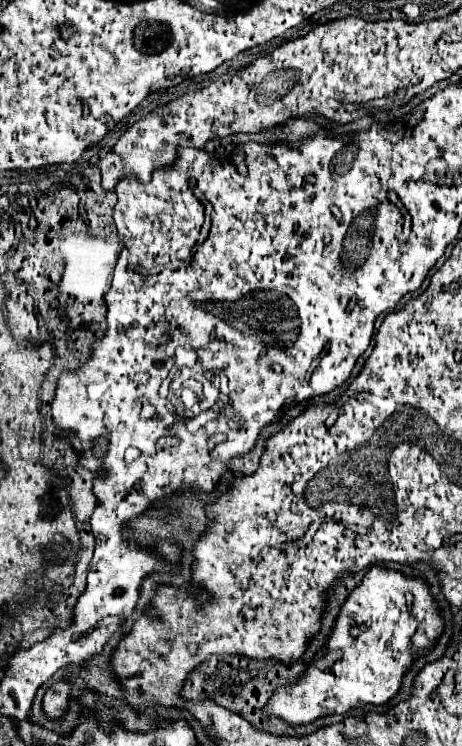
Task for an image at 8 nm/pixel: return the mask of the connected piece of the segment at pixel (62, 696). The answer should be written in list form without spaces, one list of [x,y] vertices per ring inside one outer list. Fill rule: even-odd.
[[[59,682],[47,690],[43,698],[43,708],[51,718],[61,718],[67,708],[67,700],[69,700],[69,686],[65,682]]]

